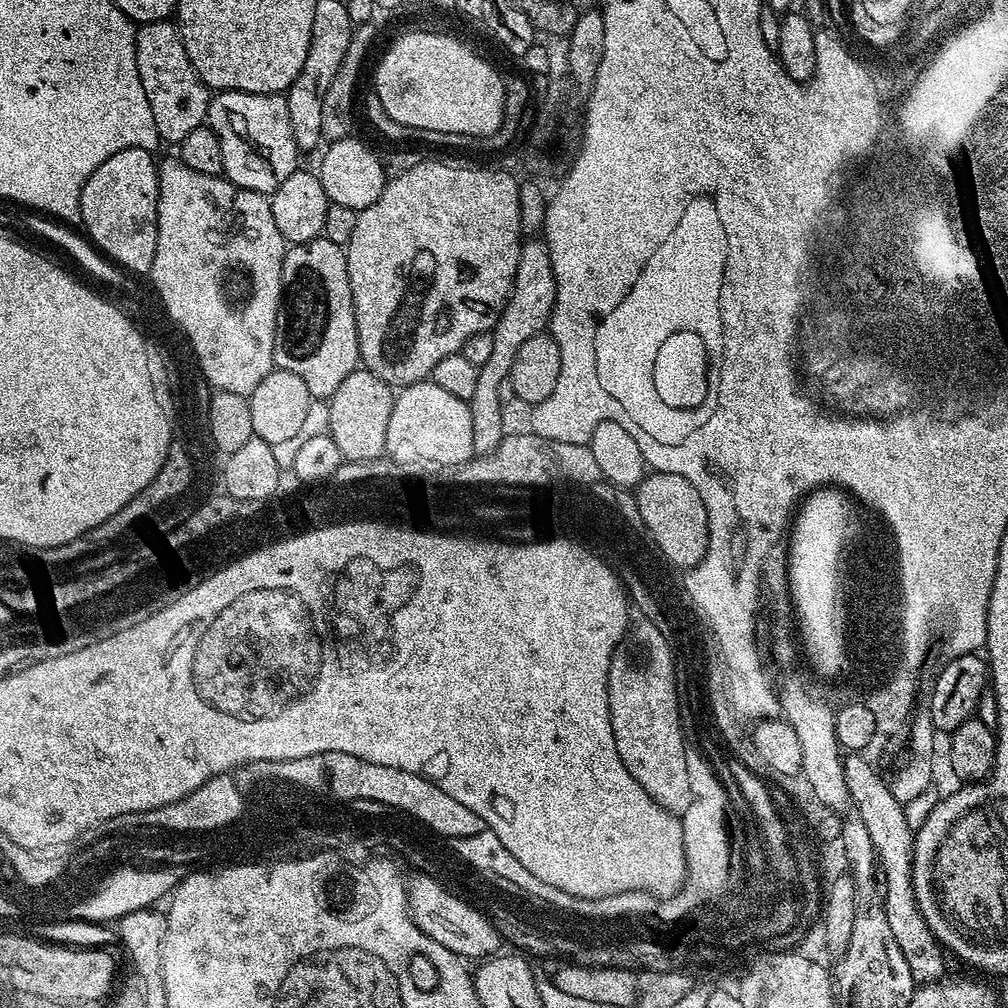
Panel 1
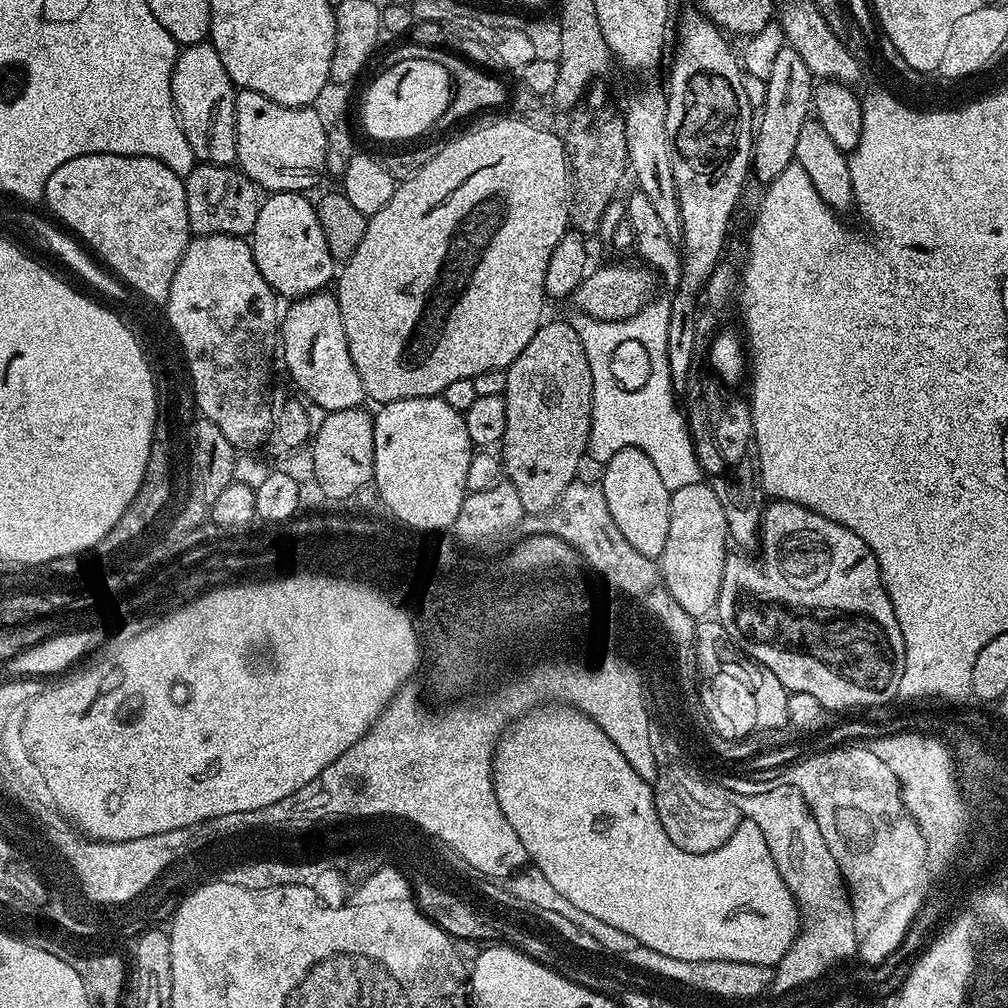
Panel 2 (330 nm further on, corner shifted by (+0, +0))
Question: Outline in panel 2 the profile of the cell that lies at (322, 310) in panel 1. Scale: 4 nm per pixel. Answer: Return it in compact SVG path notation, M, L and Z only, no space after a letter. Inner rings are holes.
M321 290L293 299L289 304L292 305L285 316L283 313L282 323L278 328L278 340L282 345L282 352L284 348L284 364L288 367L293 382L305 392L303 395L309 401L324 406L328 413L361 407L366 400L362 378L358 378L358 370L354 370L354 362L350 358L346 330L342 326L342 314L335 295L331 291Z

